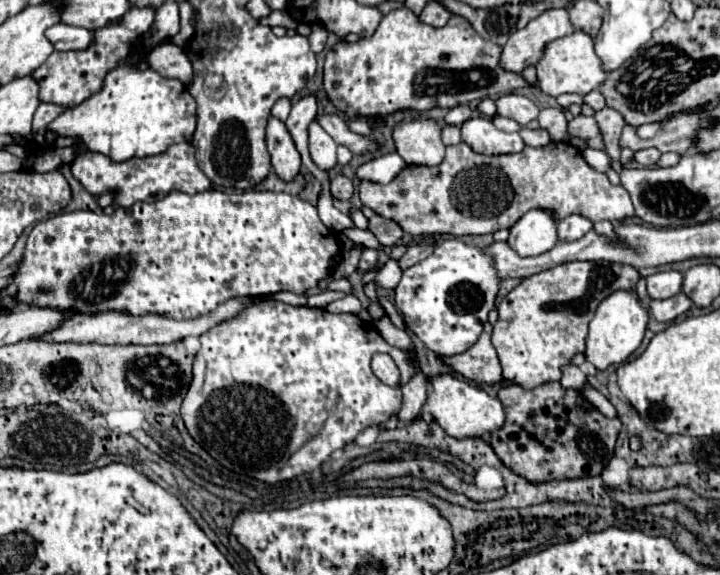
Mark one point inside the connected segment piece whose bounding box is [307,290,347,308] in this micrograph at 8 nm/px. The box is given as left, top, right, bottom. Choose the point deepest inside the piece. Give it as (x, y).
(321, 300)

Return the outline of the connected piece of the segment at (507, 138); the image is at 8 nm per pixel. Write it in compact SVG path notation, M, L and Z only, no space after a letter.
M469 118L463 126L461 126L461 136L463 142L469 144L475 152L481 154L515 154L521 152L525 148L521 136L515 134L507 134L501 132L493 126L493 122L489 118Z

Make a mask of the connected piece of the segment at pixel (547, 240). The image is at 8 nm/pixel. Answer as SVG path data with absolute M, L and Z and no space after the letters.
M533 208L511 226L507 244L519 256L537 256L559 244L557 218L551 210Z

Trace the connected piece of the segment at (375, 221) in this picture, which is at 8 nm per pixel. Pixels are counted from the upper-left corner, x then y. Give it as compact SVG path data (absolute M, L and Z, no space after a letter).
M375 214L373 218L369 218L369 230L377 236L377 240L383 246L393 246L403 236L403 230L401 230L401 226L397 222L393 222L389 218L383 218L379 214Z

